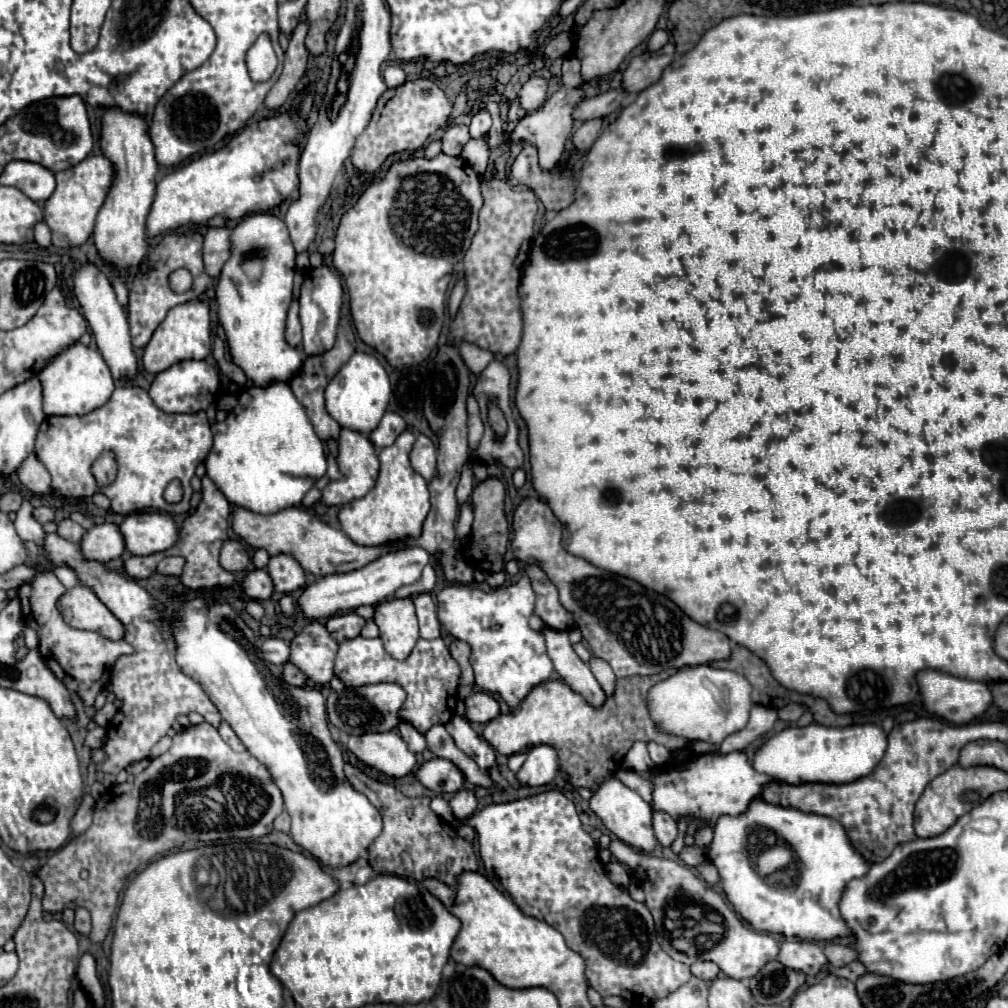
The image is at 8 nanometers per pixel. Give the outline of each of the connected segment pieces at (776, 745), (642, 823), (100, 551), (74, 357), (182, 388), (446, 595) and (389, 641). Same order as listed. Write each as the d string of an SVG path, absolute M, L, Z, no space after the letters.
M814 722L804 728L788 726L782 732L768 738L756 750L752 766L760 774L766 774L774 780L784 780L784 784L806 784L808 780L816 780L822 784L846 784L848 780L858 780L860 776L866 776L868 772L872 772L872 768L880 762L884 752L886 752L886 734L876 724L854 724L846 728L834 728L834 726L822 726Z
M610 776L604 780L590 796L590 808L592 812L602 820L602 824L620 840L626 844L632 844L638 850L652 850L656 846L656 836L652 830L652 808L648 802L644 802L634 790L624 786L618 778Z
M100 524L84 532L80 550L86 560L106 564L124 554L124 540L116 524Z
M80 342L64 348L64 352L56 356L56 360L50 360L48 368L44 368L44 372L38 372L38 380L44 392L44 414L46 416L88 414L94 408L100 408L102 404L106 404L108 398L112 396L112 390L116 388L110 368L100 356L100 352Z
M184 360L156 374L156 378L150 384L148 394L152 396L152 402L164 412L192 414L192 412L206 410L214 402L218 394L218 386L220 386L220 380L218 380L218 372L214 364L206 360Z
M520 578L516 584L500 586L496 590L450 584L436 596L442 628L454 638L468 642L472 648L476 686L484 692L500 694L510 708L516 708L534 686L546 682L554 674L542 632L534 632L528 626L528 618L534 612L534 600L536 596L528 578Z
M404 598L404 600L382 602L376 608L374 622L376 618L386 652L396 660L408 658L412 648L416 646L416 640L420 638L412 600Z

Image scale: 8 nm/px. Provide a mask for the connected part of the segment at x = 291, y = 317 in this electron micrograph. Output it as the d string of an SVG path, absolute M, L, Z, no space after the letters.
M292 302L290 310L288 310L284 336L290 346L298 346L302 342L302 328L300 328L300 320L298 320L298 302Z

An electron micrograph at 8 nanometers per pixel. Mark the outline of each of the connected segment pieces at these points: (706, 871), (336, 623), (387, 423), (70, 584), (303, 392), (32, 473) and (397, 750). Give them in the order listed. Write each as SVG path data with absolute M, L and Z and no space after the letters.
M702 862L702 864L698 864L698 866L696 866L696 872L698 872L698 876L700 876L702 880L706 880L708 884L716 884L716 882L720 880L716 868L714 868L710 862Z
M344 612L344 614L330 616L328 622L326 622L326 628L334 636L336 642L342 642L342 640L356 638L358 632L364 628L366 622L368 620L362 618L362 616L358 616L356 612Z
M386 412L380 420L380 424L370 432L368 440L376 446L376 448L384 448L384 446L392 446L394 440L398 438L400 432L406 430L406 422L400 414L396 412Z
M60 566L60 568L54 568L54 574L58 576L58 580L66 586L66 588L74 588L74 586L80 586L80 578L78 574L72 570L72 568L66 568L66 566Z
M340 320L338 324L338 334L336 334L336 344L324 352L324 354L318 354L318 356L308 356L300 368L300 372L296 376L290 378L290 388L292 392L296 394L296 398L300 400L300 404L304 406L308 418L312 420L312 426L316 430L316 434L320 436L320 440L328 440L328 438L338 438L338 432L340 432L340 426L338 422L334 422L328 412L326 412L326 406L324 406L324 388L326 384L332 380L332 376L346 364L346 360L354 354L356 350L356 336L354 336L354 330L352 326L348 324L348 320Z
M30 454L26 458L26 462L22 464L22 468L18 470L18 478L34 494L42 494L42 496L50 496L52 494L50 474L44 468L44 464L40 464L40 460L36 458L36 454Z
M370 732L364 736L348 736L346 748L368 766L400 778L416 770L416 756L408 750L402 736L392 732Z

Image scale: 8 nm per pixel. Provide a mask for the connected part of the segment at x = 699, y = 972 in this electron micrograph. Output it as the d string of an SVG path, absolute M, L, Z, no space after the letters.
M698 960L698 962L694 962L694 964L690 966L690 972L692 972L694 976L698 976L698 978L710 982L710 980L714 980L714 978L720 974L720 968L718 968L714 962Z

